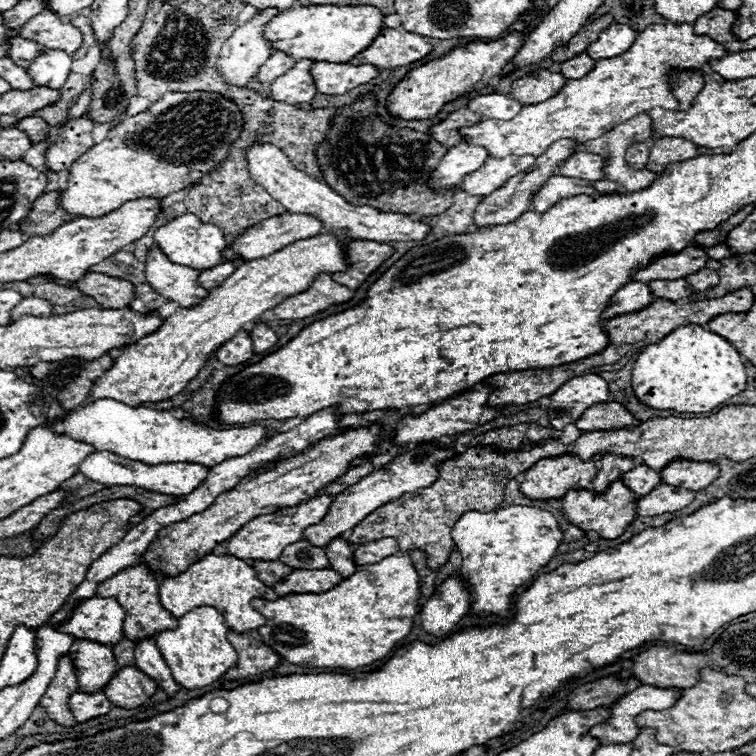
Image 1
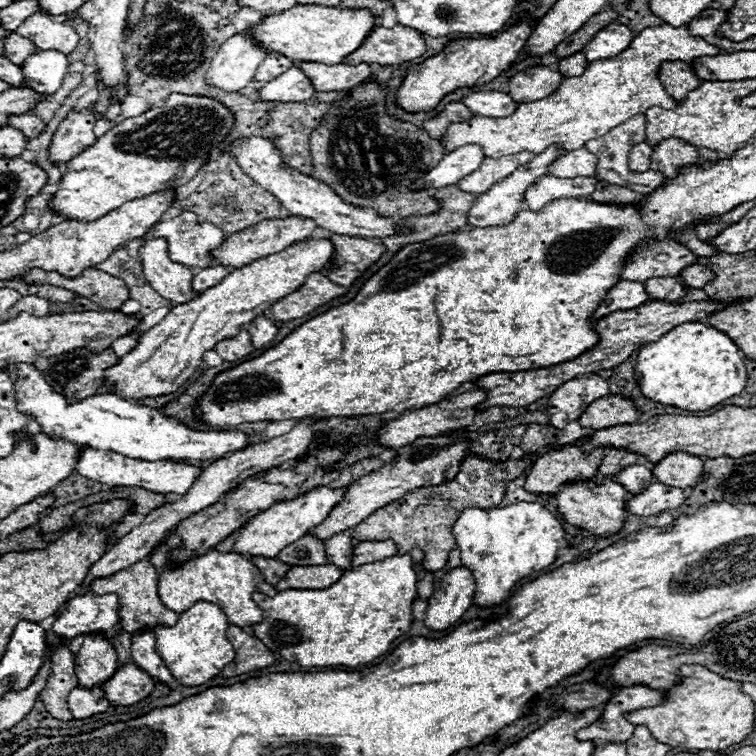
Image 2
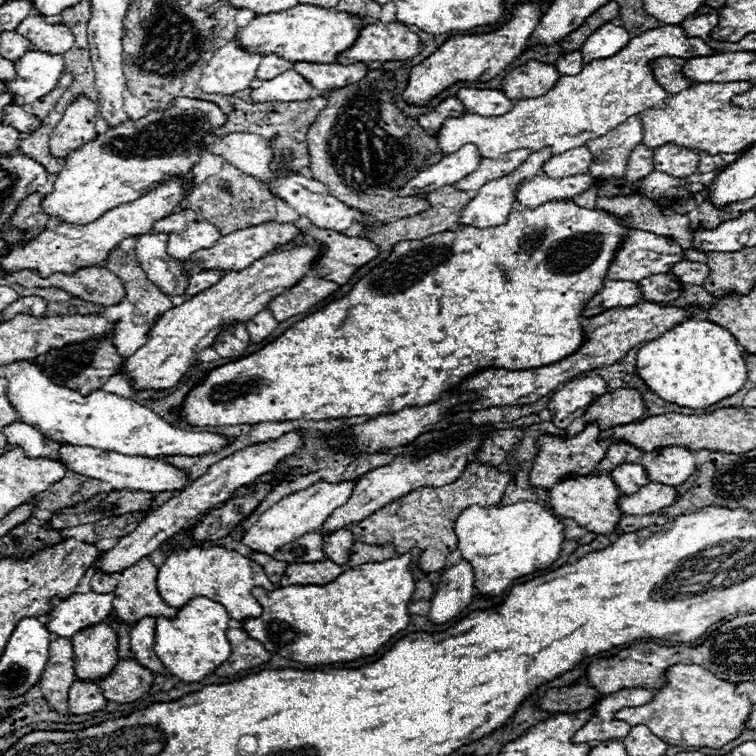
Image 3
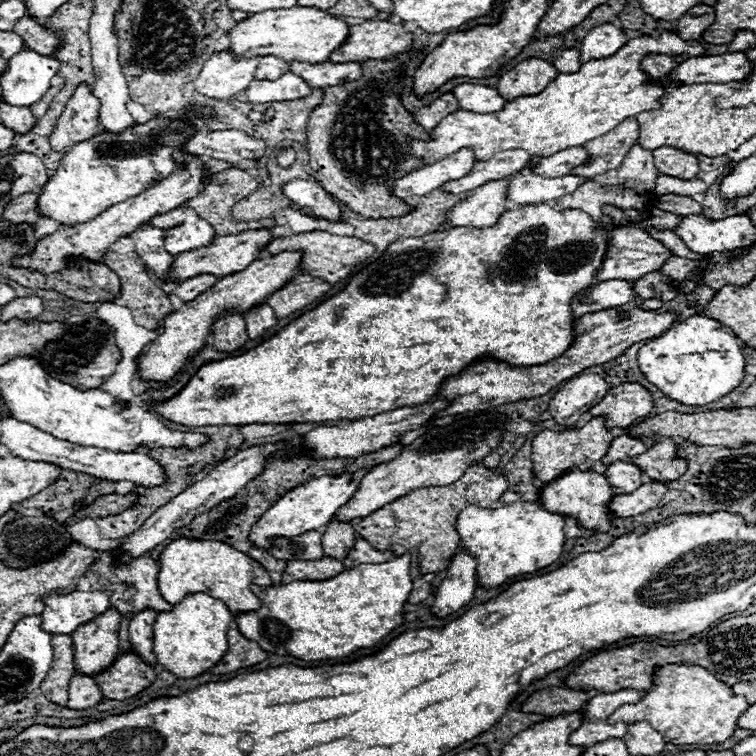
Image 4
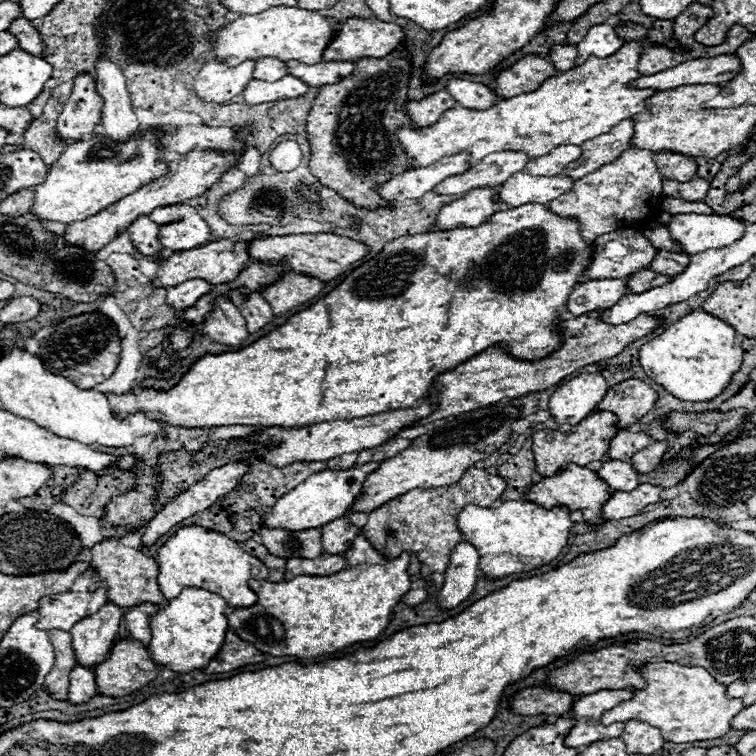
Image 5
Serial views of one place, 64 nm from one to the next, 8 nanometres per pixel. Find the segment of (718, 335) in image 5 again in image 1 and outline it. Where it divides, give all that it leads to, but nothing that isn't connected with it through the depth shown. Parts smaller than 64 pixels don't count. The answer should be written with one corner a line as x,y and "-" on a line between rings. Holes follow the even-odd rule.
690,324
680,326
658,344
644,348
632,370
632,390
640,402
654,410
704,414
744,392
746,370
738,350
718,334

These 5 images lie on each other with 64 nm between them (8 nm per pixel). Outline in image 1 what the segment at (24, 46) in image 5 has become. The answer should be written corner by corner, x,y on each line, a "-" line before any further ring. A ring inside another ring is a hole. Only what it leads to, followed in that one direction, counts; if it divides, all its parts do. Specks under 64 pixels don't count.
48,10
40,12
20,28
20,36
38,42
48,50
64,50
74,54
82,46
82,32
70,22
62,22
60,14

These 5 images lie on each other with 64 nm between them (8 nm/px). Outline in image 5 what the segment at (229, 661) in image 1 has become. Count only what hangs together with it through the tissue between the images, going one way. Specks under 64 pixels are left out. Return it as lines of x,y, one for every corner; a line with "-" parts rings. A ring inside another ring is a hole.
184,588
184,592
168,602
166,608
158,610
150,620
152,640
150,640
150,654
152,660
166,666
168,670
188,674
194,670
206,668
210,660
220,652
224,644
224,636
228,632
228,618
224,616
226,600
214,596
202,588

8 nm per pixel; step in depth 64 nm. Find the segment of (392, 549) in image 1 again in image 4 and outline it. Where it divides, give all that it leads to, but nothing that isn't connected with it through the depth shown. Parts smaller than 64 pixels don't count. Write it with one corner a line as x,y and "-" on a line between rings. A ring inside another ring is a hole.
356,540
354,542
354,546
352,546
352,550
348,552
348,558
344,558
344,566
346,568
354,568
356,564
378,564
380,560
392,560
392,558
396,558
396,554
394,552
382,552
382,550
376,550
376,548
372,548
366,540

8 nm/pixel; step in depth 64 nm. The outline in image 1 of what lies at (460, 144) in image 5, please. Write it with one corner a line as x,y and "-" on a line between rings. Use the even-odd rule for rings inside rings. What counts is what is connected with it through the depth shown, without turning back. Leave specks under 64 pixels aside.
652,24
638,34
636,44
632,44
624,56
598,60
588,76
580,80
566,80
558,96
552,96
540,104
524,106
522,112
512,120
482,120
472,128
462,130
462,134
470,136
470,144
486,148
492,158
528,154
538,158
556,140
572,138
582,144
656,106
664,110
676,110
678,100
672,94
670,72
696,70
722,84
722,76
718,76
708,62
720,60
726,54
728,50
716,40
694,34
692,24

